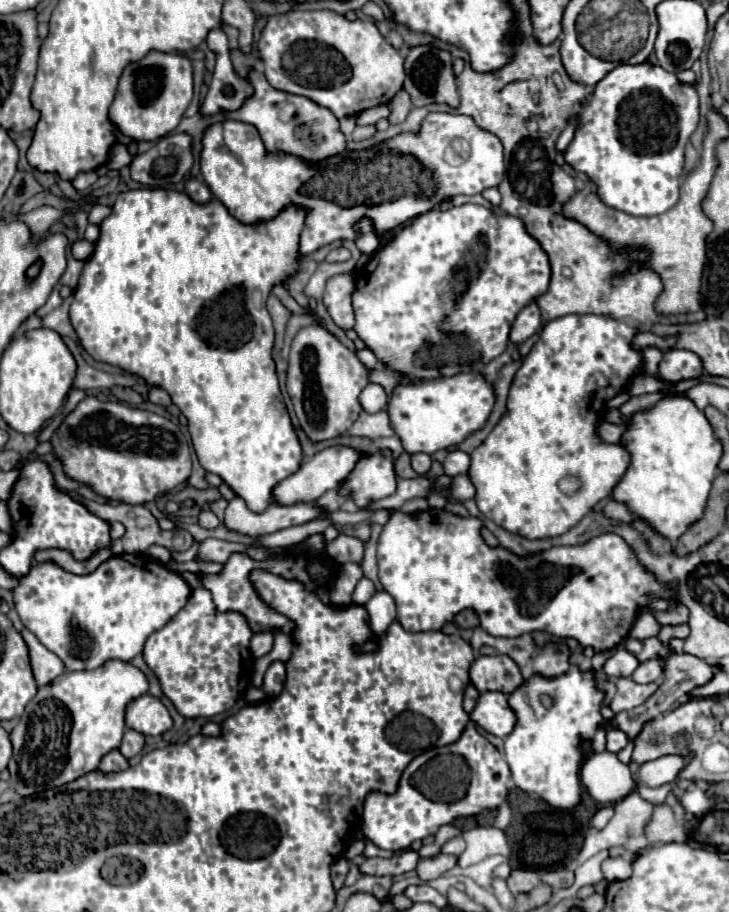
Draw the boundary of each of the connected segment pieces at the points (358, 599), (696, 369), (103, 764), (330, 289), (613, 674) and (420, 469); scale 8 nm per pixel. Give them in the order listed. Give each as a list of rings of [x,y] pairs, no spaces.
[[[360,580],[360,584],[356,586],[352,598],[354,598],[354,604],[366,604],[366,600],[370,600],[370,596],[376,592],[374,584],[370,580]]]
[[[668,350],[660,362],[660,378],[668,382],[698,378],[702,370],[700,358],[688,350]]]
[[[112,750],[112,752],[108,752],[100,760],[100,766],[98,768],[102,772],[120,772],[120,770],[126,770],[128,768],[128,760],[120,754],[120,750]]]
[[[342,274],[334,276],[326,284],[324,304],[336,322],[336,326],[350,330],[354,326],[354,312],[352,312],[352,292],[354,292],[354,276]]]
[[[620,648],[616,650],[604,664],[604,672],[610,676],[610,678],[626,678],[626,676],[632,676],[632,672],[638,668],[638,660],[632,652],[628,652],[626,648]]]
[[[414,454],[412,456],[412,468],[416,474],[424,476],[430,470],[430,466],[432,466],[432,458],[428,454]]]

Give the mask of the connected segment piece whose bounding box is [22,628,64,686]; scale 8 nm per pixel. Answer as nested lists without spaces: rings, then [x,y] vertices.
[[[24,628],[22,636],[30,648],[32,670],[34,670],[34,678],[36,678],[38,686],[46,686],[46,684],[54,682],[60,674],[64,674],[64,662],[54,652],[44,648],[30,630]]]

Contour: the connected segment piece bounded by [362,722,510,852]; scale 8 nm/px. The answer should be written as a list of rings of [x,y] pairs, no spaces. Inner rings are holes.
[[[470,722],[458,742],[442,748],[428,748],[404,770],[394,794],[370,792],[364,802],[362,830],[382,850],[398,850],[414,840],[424,840],[436,834],[444,824],[462,816],[474,816],[482,810],[498,808],[508,794],[510,768],[504,756],[492,746]]]

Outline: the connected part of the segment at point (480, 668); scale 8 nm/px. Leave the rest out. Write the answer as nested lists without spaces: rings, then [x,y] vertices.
[[[506,654],[478,656],[470,668],[470,682],[478,688],[478,692],[498,690],[502,694],[514,692],[518,684],[522,684],[522,674],[516,662]]]

